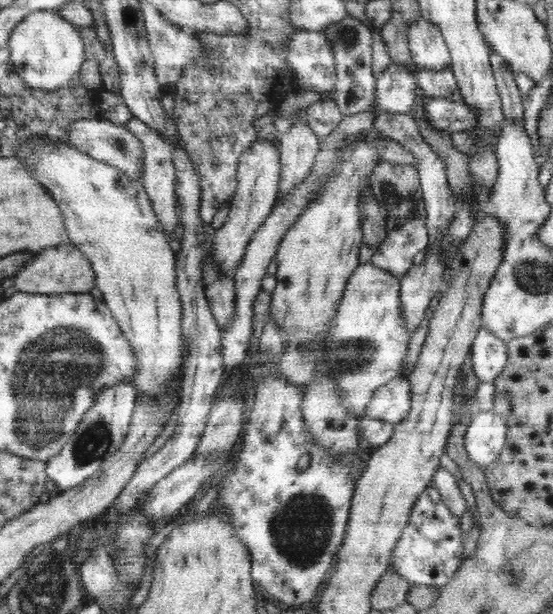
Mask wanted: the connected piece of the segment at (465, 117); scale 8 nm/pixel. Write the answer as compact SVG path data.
M427 97L424 100L426 119L434 129L447 133L468 131L478 124L478 113L470 109L464 101L452 101L440 97Z

